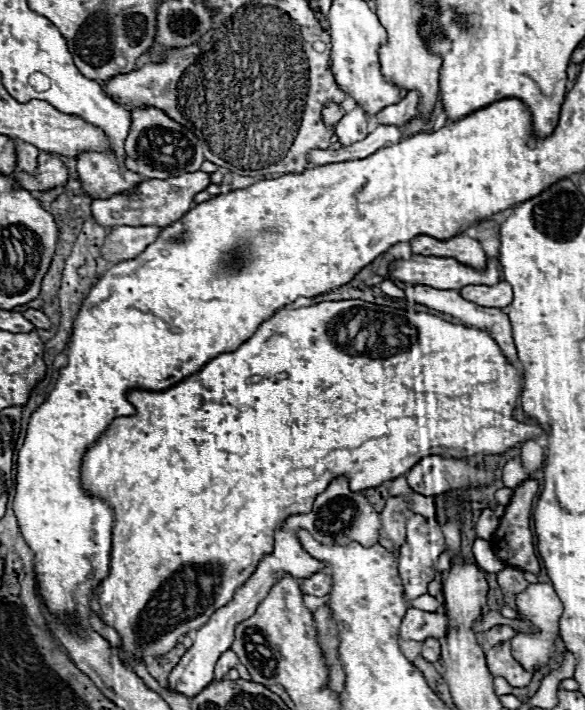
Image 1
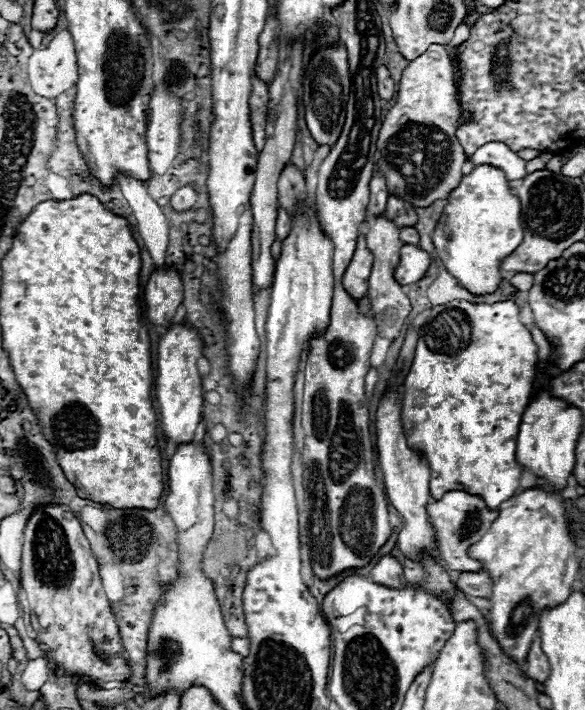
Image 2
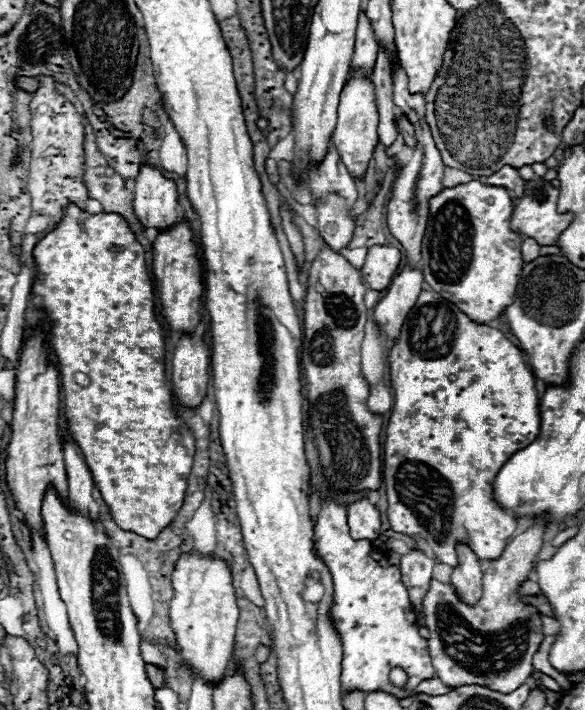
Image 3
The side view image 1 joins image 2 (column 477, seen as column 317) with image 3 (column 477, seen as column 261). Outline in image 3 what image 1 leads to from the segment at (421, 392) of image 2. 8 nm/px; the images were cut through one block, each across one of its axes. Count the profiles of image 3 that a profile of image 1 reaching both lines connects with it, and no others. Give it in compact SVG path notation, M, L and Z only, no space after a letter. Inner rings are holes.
M428 290L420 292L418 302L414 304L414 308L410 310L410 314L406 316L406 320L402 324L402 330L400 330L400 338L390 348L388 362L390 362L390 382L392 382L394 404L392 404L392 414L390 414L388 426L386 426L382 474L384 474L386 496L388 496L388 520L390 520L390 528L394 532L400 532L400 534L406 534L406 536L418 536L418 538L426 540L426 544L430 546L432 554L442 564L450 564L450 566L458 564L456 542L458 544L466 544L476 554L476 558L480 562L482 560L496 560L502 554L502 550L506 548L506 540L516 530L516 516L512 516L510 512L506 512L504 508L498 506L498 502L494 500L492 484L494 484L494 478L496 478L498 470L506 464L506 460L516 450L526 448L538 436L538 432L540 432L540 402L538 402L538 392L536 392L536 386L534 386L534 372L528 370L528 366L526 366L526 362L522 358L520 348L514 346L510 340L506 340L506 336L500 330L490 328L486 324L472 322L452 302L444 300L436 292L428 292Z

